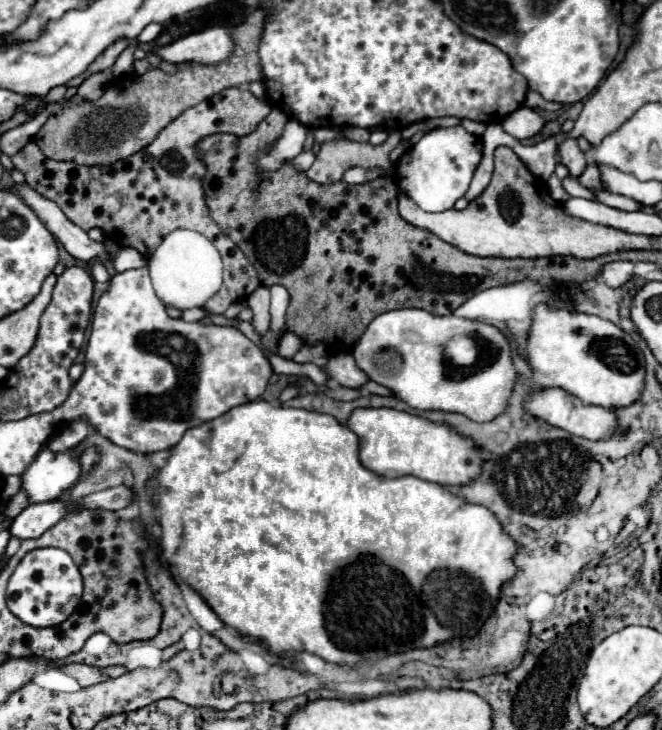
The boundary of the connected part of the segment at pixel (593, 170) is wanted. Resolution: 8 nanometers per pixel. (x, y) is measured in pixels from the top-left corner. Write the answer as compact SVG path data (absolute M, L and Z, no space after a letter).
M588 164L586 170L576 178L584 188L588 190L602 190L602 180L600 180L600 170L596 164Z

